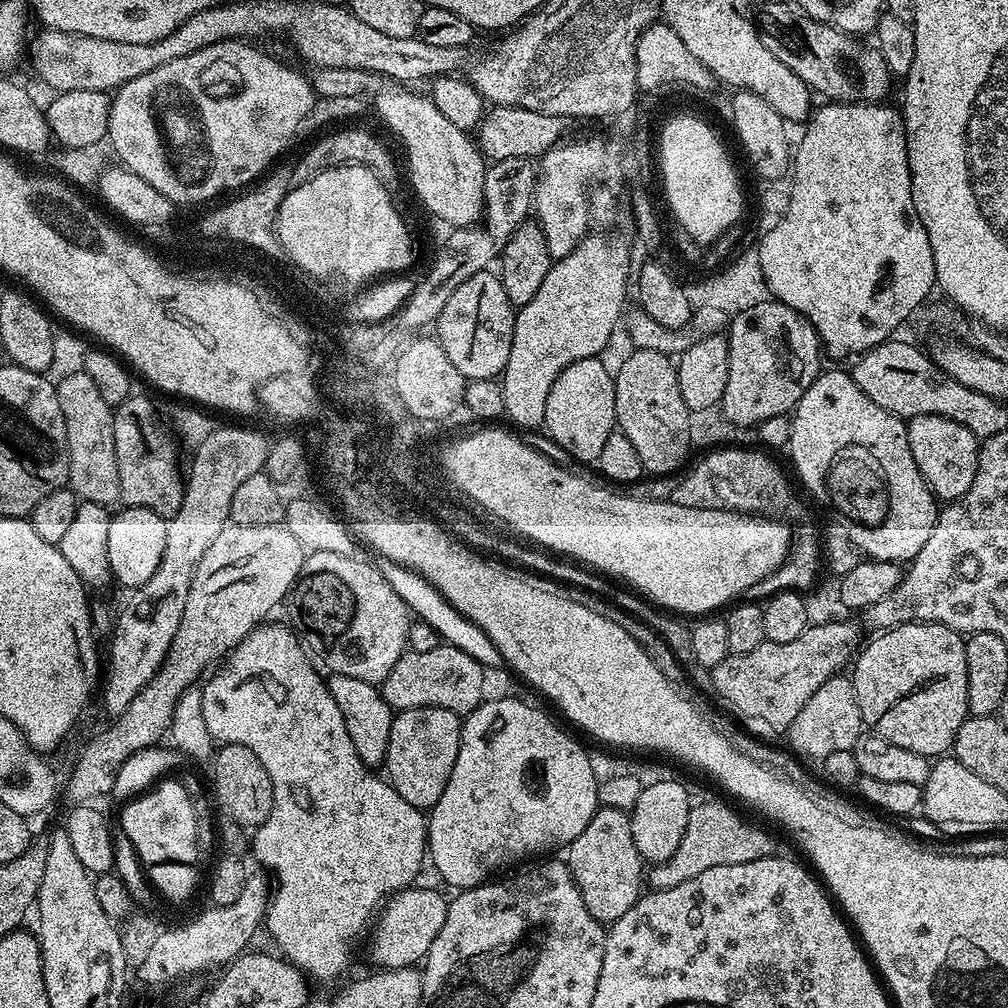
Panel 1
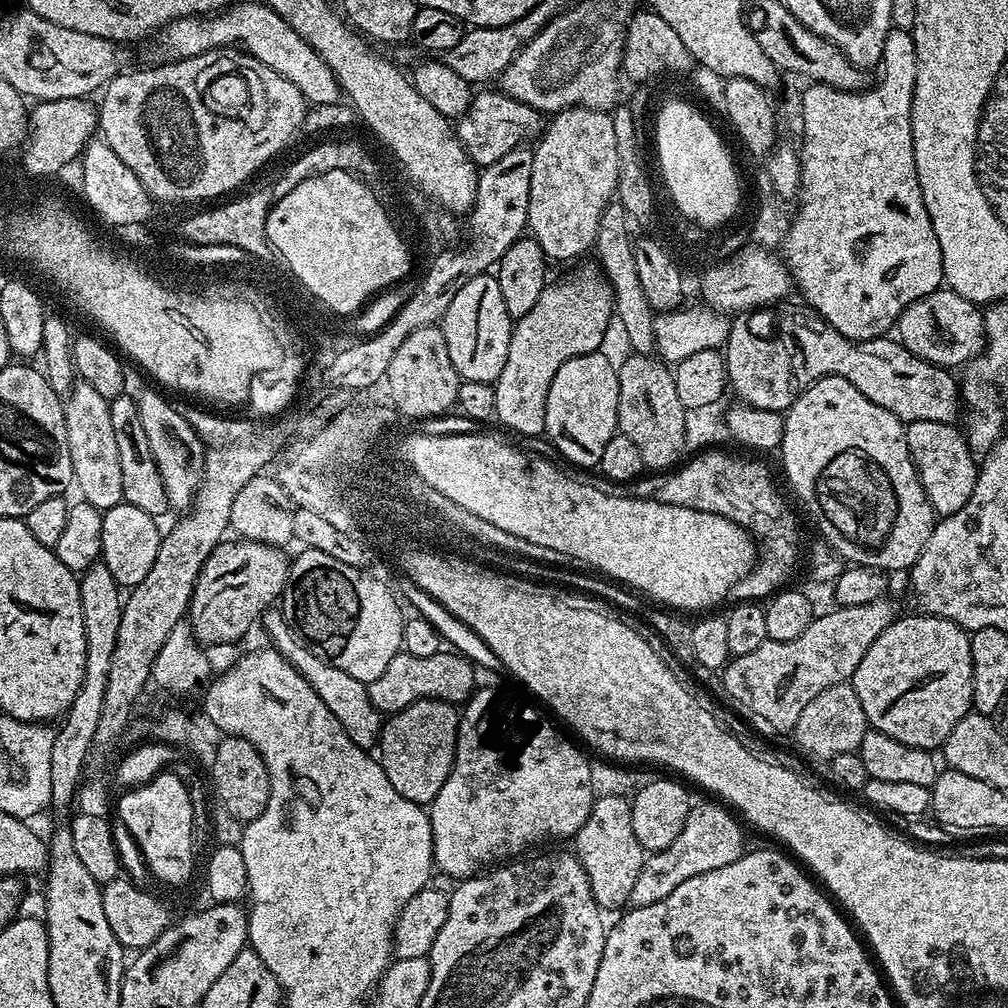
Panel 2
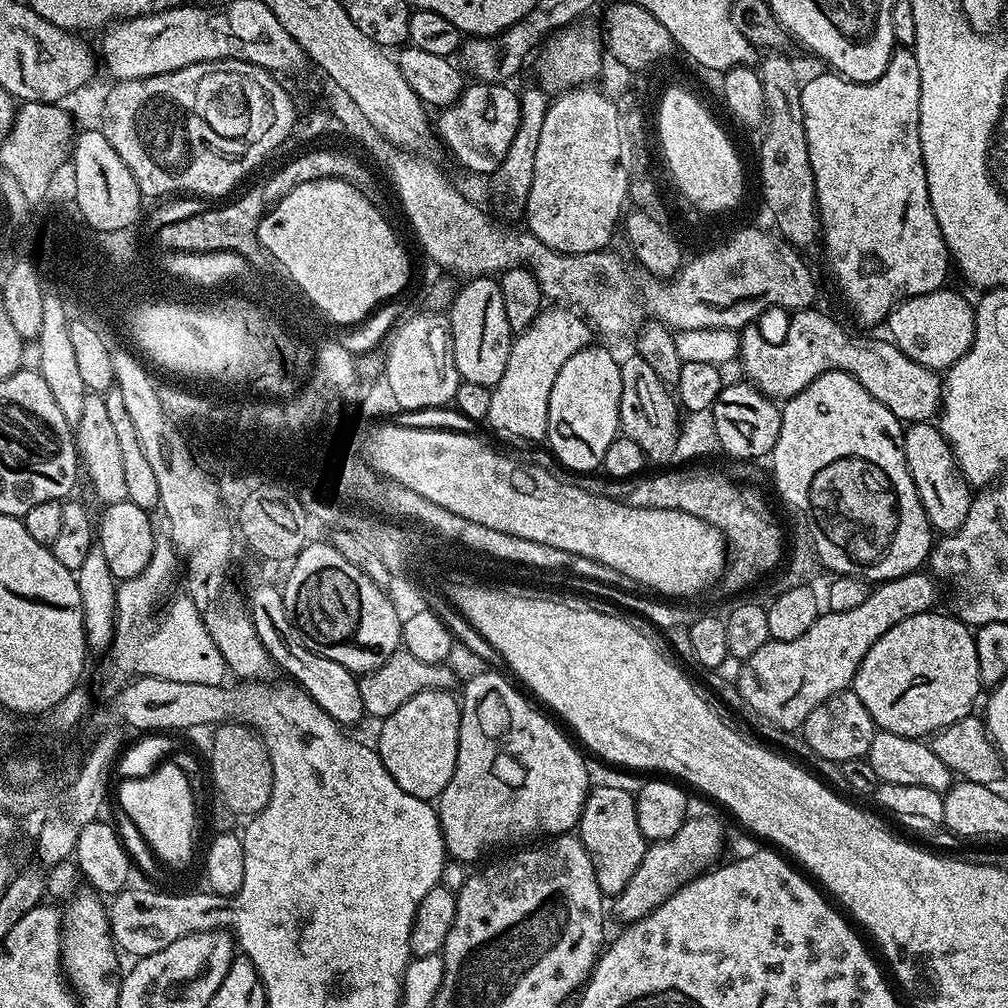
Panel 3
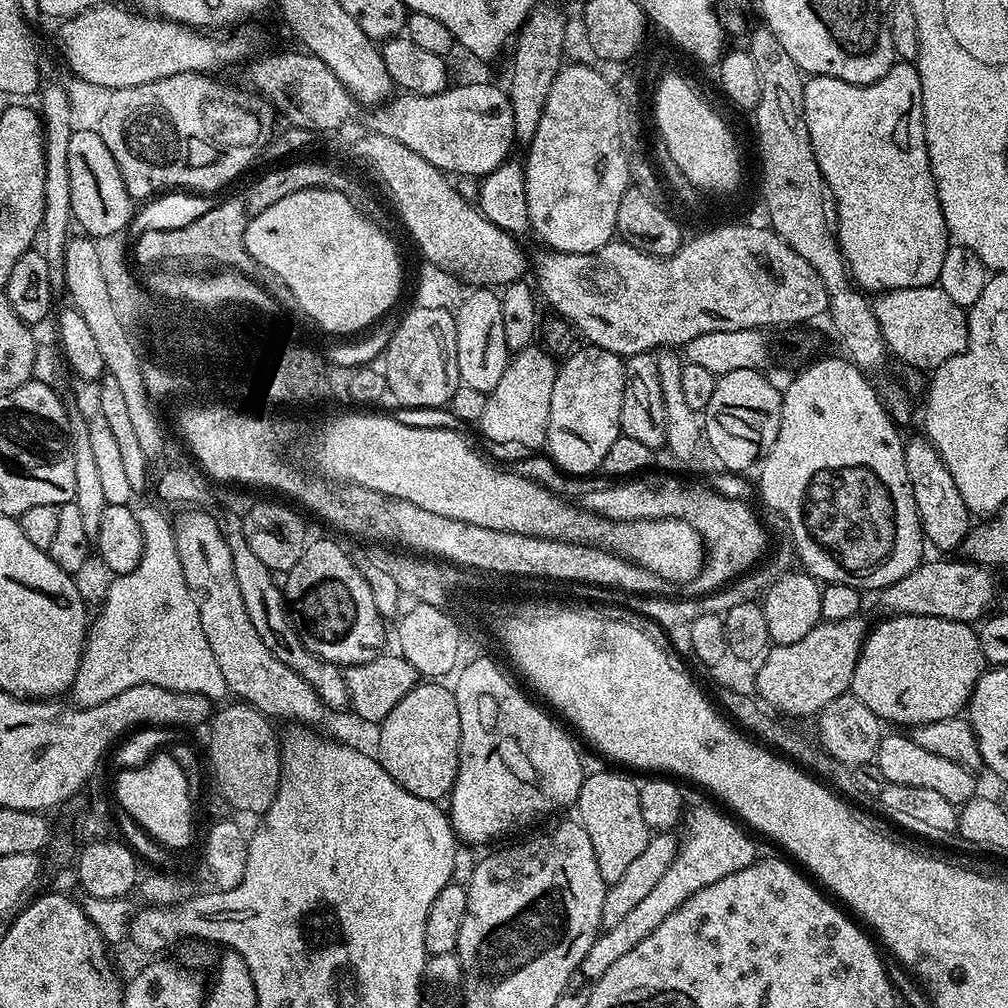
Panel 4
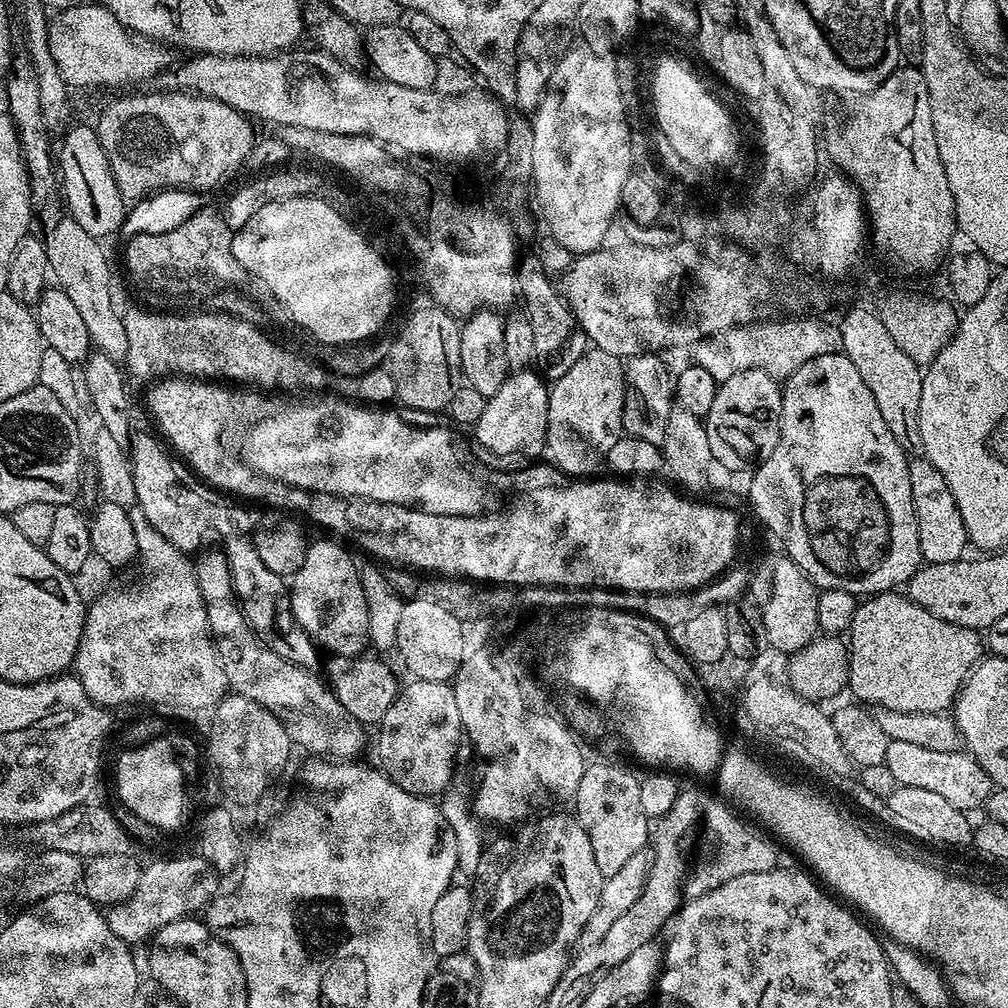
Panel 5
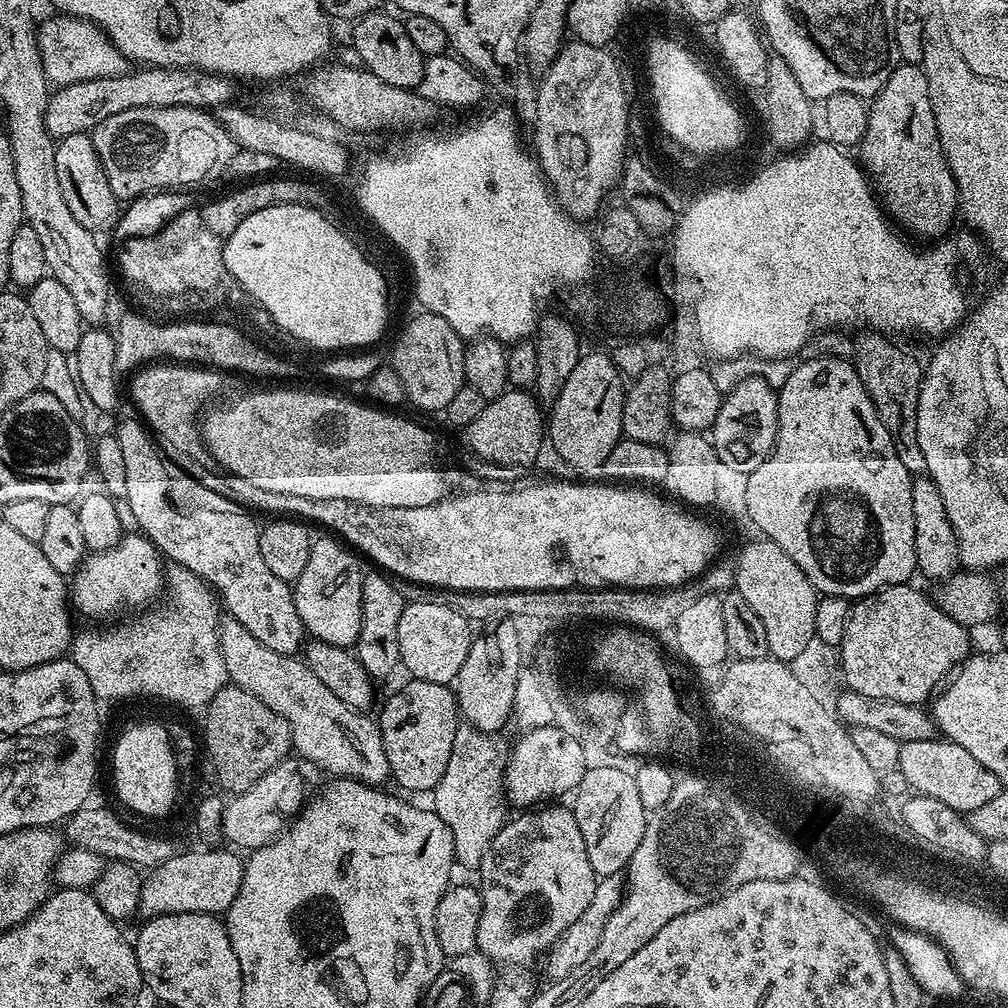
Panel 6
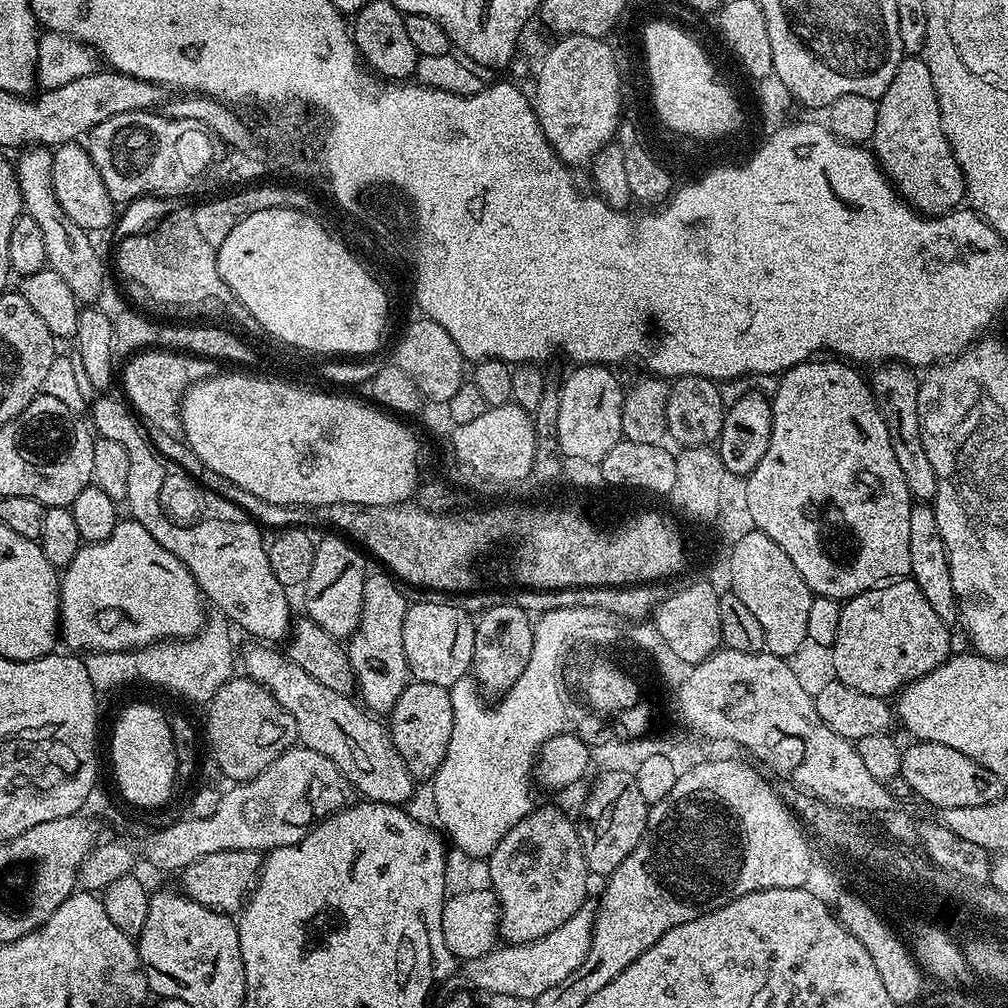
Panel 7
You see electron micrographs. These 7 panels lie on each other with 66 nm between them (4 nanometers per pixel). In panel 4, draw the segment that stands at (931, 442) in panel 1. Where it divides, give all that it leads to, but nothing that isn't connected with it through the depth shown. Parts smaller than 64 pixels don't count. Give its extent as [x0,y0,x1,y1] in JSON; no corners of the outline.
[904,438,970,554]

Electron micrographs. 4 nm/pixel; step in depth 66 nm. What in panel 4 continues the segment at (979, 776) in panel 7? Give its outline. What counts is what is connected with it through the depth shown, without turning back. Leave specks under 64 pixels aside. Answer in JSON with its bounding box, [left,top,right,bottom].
[875,735,976,806]

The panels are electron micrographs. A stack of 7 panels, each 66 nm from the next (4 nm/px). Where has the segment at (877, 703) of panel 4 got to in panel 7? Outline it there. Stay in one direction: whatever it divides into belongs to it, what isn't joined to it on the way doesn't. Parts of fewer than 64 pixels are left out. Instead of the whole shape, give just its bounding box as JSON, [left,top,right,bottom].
[831,578,953,697]

